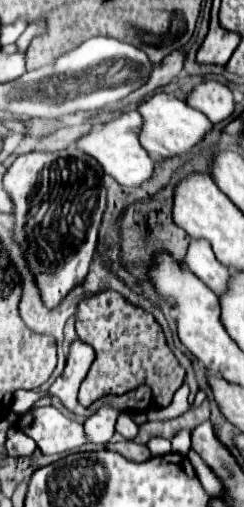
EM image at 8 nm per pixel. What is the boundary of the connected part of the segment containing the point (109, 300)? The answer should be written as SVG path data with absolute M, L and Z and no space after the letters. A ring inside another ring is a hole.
M102 290L78 304L76 334L78 340L90 344L96 352L96 360L79 388L80 404L90 406L104 394L126 394L140 384L148 384L154 392L156 406L170 406L174 392L184 382L186 370L168 348L162 326L150 312L132 304L118 292Z

